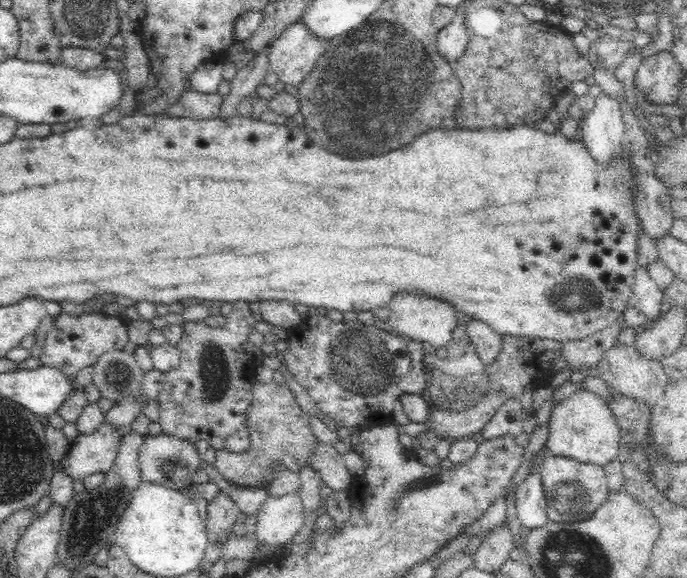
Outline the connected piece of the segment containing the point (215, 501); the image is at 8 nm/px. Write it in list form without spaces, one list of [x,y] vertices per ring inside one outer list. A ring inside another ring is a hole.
[[[222,491],[208,501],[207,511],[208,518],[204,524],[208,542],[218,544],[226,542],[241,514],[238,506]]]

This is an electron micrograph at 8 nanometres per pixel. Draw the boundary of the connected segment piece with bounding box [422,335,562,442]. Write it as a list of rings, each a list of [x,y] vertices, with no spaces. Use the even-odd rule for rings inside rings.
[[[501,335],[501,339],[500,352],[492,364],[484,365],[480,361],[470,340],[463,342],[461,352],[453,357],[439,359],[430,353],[423,356],[428,375],[422,392],[429,412],[424,422],[430,426],[427,431],[432,430],[440,440],[450,439],[452,442],[471,437],[490,422],[504,402],[520,398],[526,388],[536,390],[556,373],[550,369],[550,362],[562,352],[555,340],[510,335]]]

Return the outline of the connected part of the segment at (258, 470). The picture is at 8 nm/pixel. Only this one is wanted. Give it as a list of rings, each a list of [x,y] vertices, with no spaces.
[[[253,380],[251,385],[252,402],[248,406],[250,449],[244,453],[218,450],[215,453],[214,468],[231,484],[256,488],[267,482],[270,484],[278,466],[285,466],[291,472],[300,474],[301,468],[308,466],[306,462],[316,452],[320,441],[310,428],[309,414],[300,409],[288,385],[257,380]]]

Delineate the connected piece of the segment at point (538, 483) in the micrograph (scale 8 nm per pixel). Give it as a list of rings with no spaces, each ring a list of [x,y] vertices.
[[[542,461],[538,462],[540,465],[518,486],[515,493],[517,518],[521,525],[530,530],[544,527],[549,522],[544,485],[542,485],[542,475],[540,475]]]

